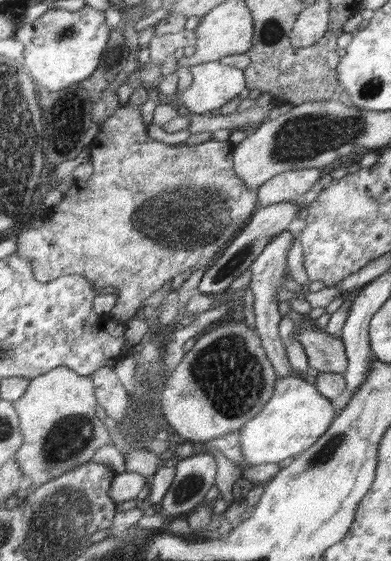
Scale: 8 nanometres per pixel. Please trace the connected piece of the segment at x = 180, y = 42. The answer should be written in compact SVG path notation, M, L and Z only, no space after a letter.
M183 30L176 34L164 34L163 36L152 36L149 42L149 61L158 62L162 77L166 77L177 70L177 59L173 56L178 47L194 45L195 33L192 30Z

